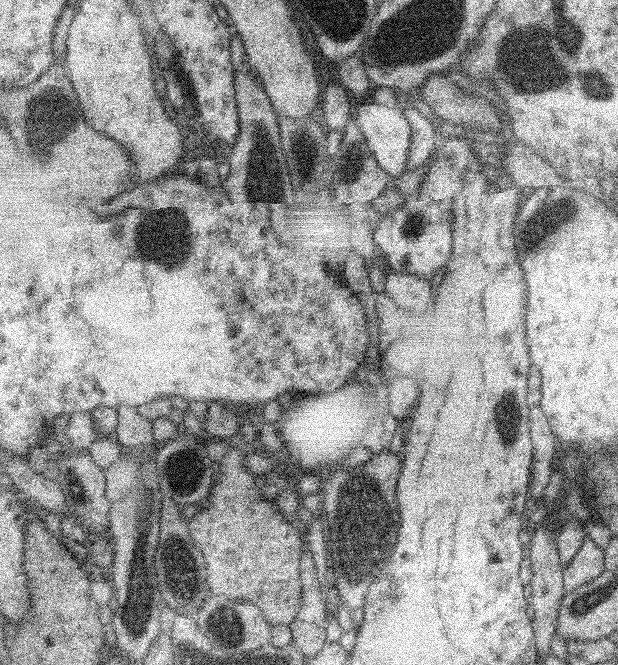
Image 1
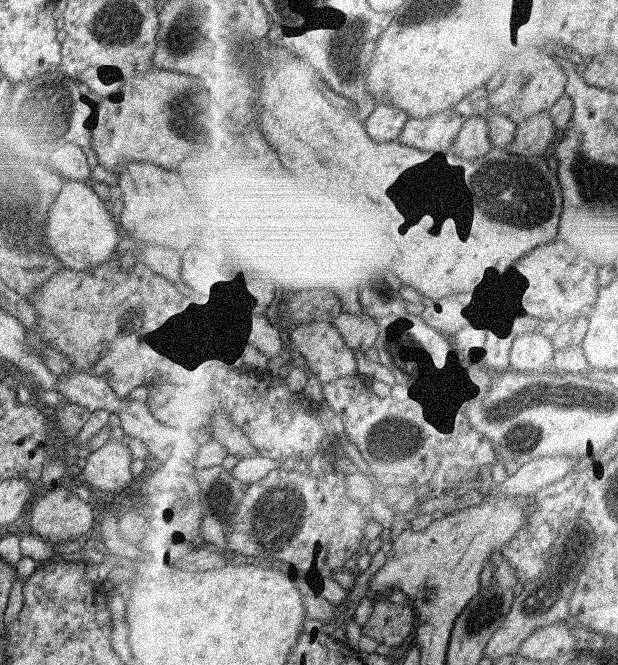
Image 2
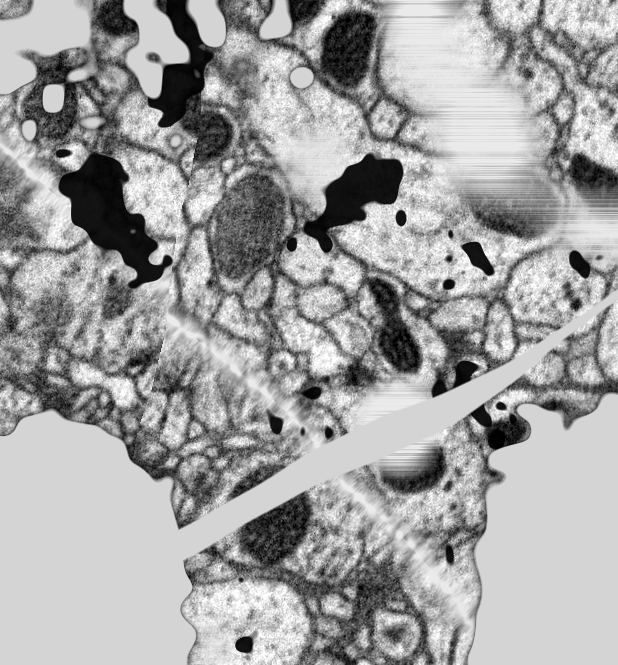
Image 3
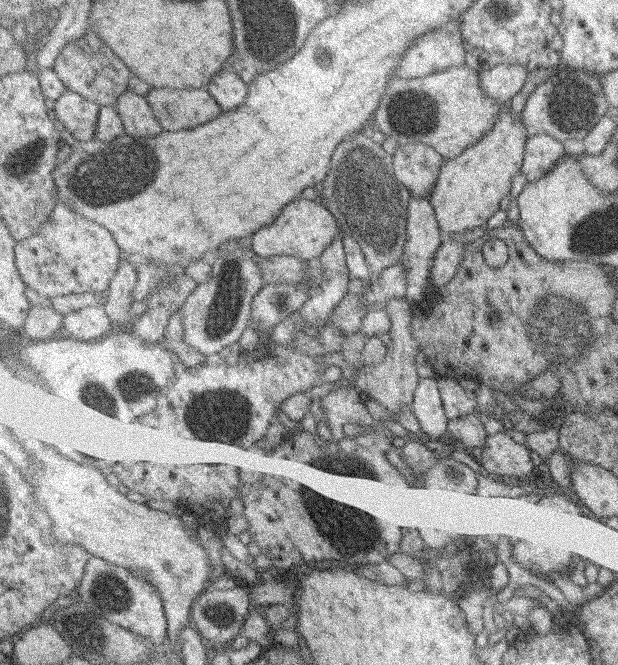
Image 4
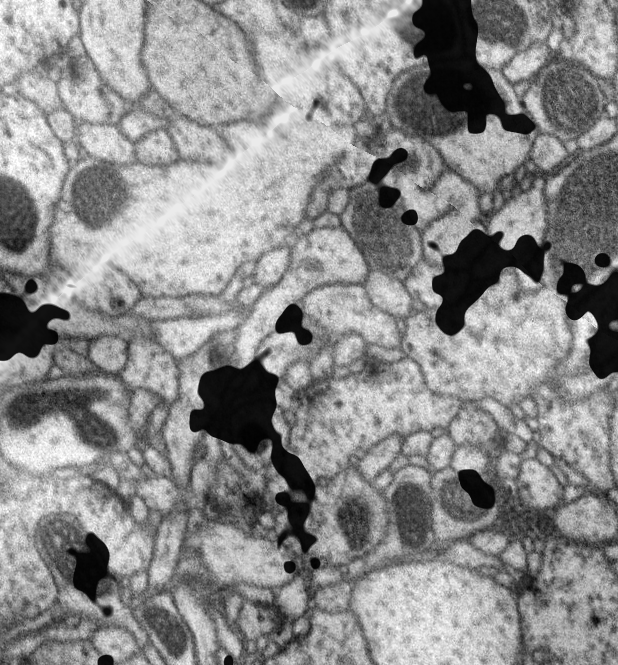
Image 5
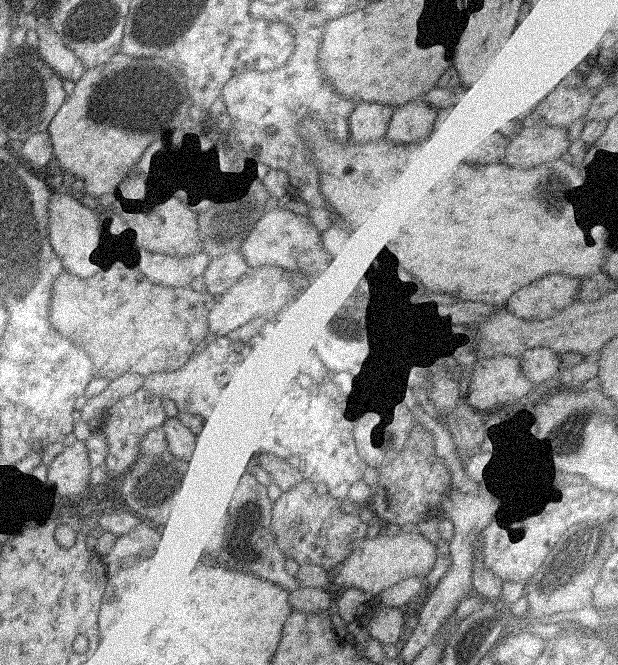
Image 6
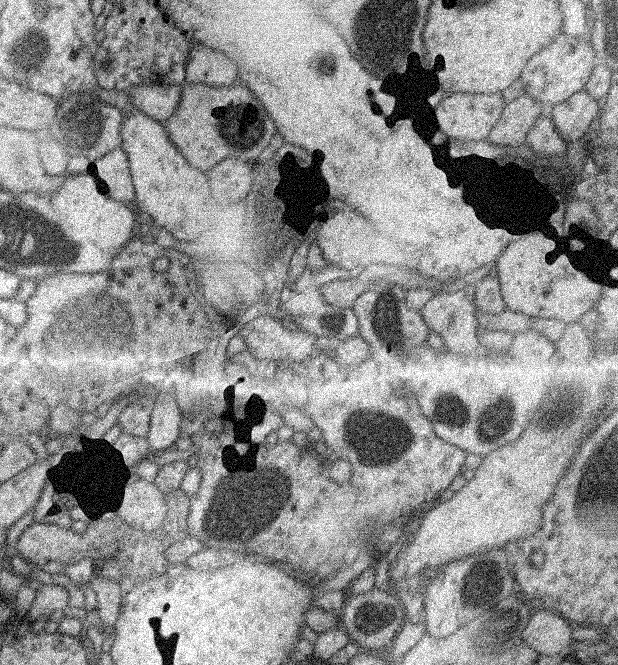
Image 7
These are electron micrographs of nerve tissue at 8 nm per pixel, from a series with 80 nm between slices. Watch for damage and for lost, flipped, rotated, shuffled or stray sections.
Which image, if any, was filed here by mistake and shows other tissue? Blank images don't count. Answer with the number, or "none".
1

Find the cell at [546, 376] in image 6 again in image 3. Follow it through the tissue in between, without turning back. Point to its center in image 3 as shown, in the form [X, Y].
[544, 369]

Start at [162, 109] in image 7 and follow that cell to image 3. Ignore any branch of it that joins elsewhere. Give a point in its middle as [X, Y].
[113, 79]

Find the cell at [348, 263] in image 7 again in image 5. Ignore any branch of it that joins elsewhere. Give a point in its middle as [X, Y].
[325, 256]

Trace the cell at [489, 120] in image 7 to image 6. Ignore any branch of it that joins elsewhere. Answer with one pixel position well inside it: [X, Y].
[413, 121]

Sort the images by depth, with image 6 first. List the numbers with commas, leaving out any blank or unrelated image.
6, 5, 2, 3, 4, 7

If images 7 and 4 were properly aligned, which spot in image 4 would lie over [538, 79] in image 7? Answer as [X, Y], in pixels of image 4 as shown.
[109, 76]

